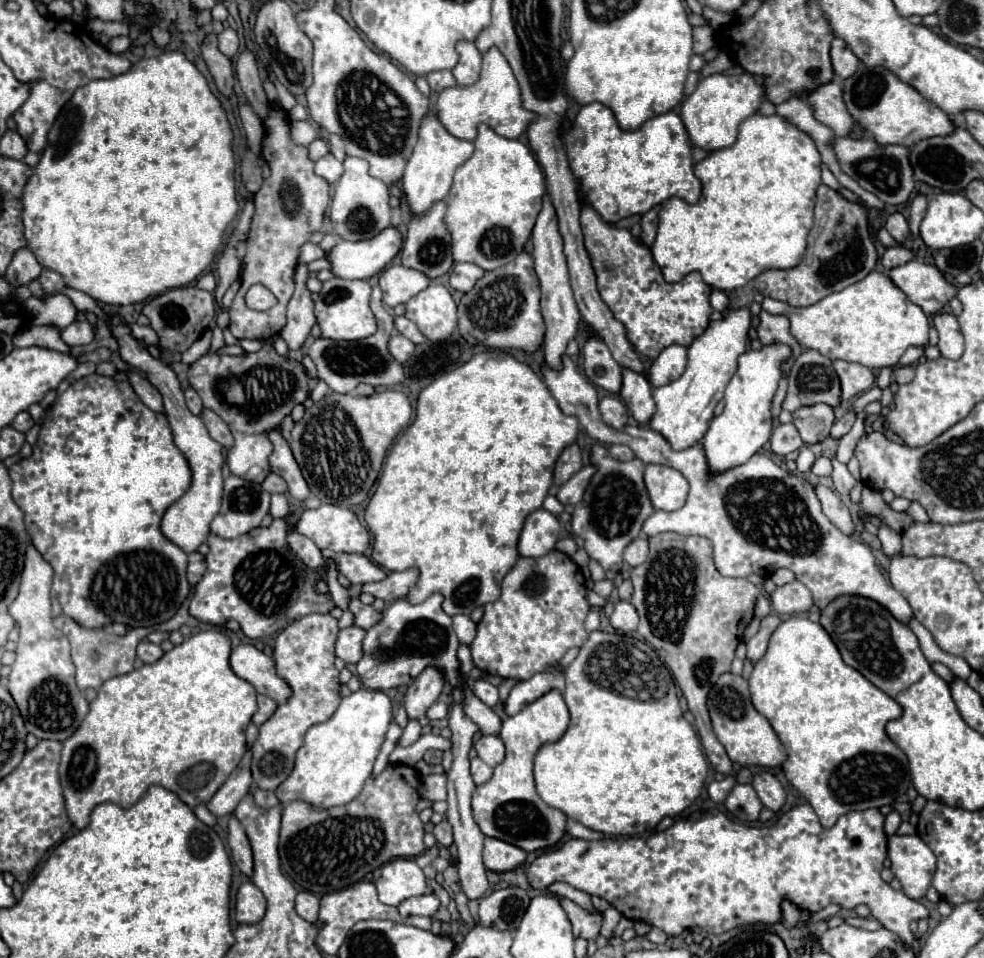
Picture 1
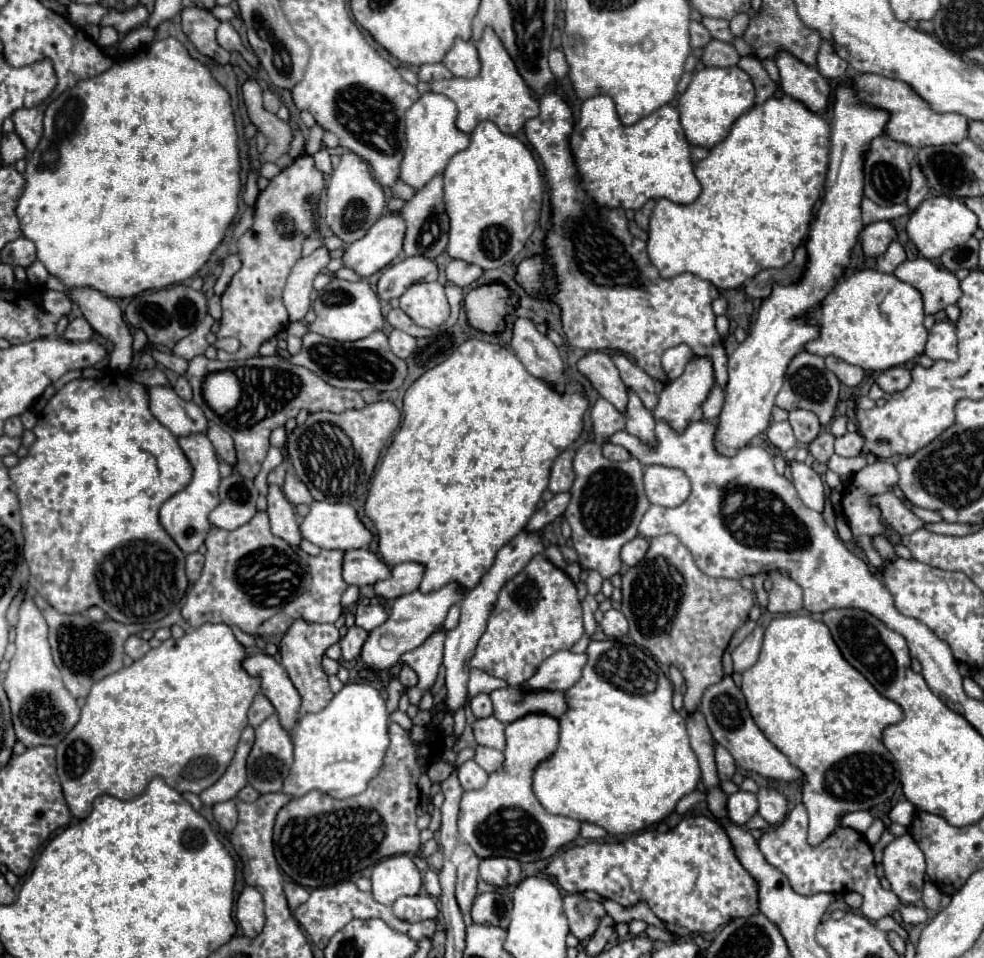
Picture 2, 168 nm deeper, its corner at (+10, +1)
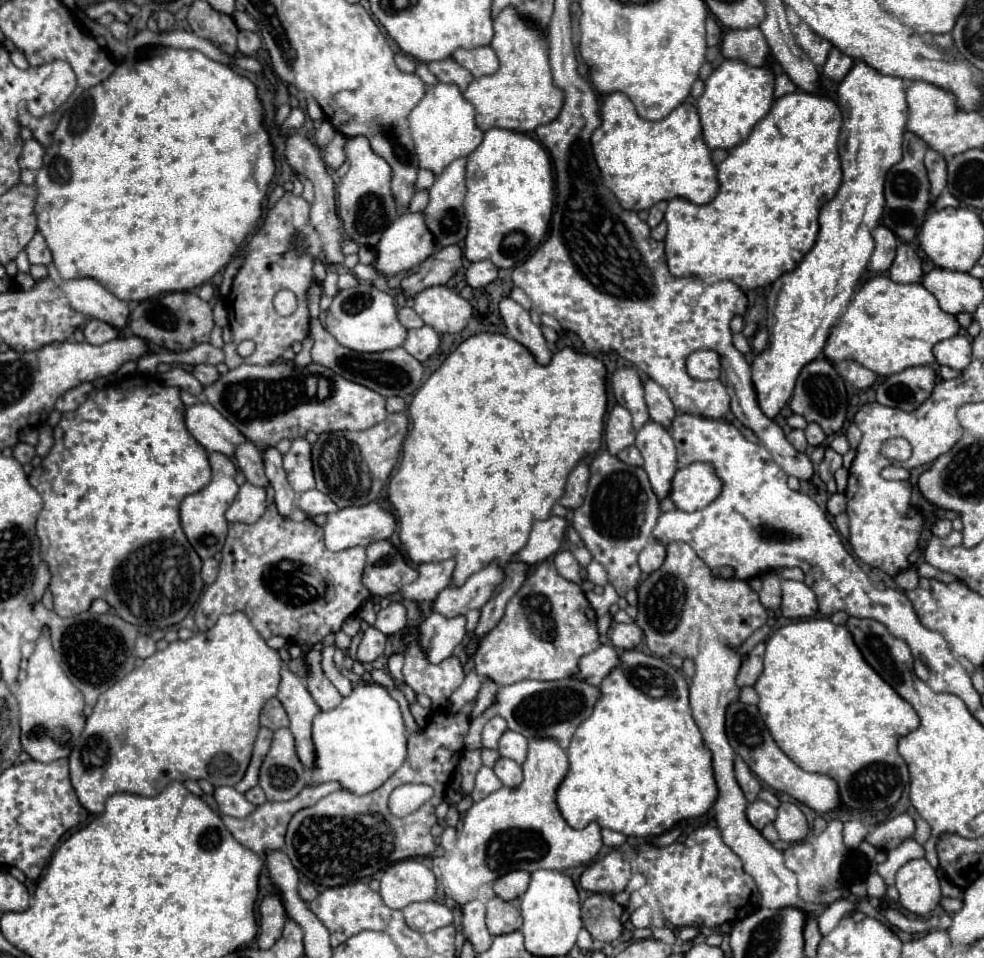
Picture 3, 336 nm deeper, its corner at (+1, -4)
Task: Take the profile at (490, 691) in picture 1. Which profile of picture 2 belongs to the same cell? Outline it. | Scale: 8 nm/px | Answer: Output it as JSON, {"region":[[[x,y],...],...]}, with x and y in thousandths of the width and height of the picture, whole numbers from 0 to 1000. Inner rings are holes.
{"region":[[[487,723],[487,725],[479,728],[477,738],[483,748],[497,748],[501,744],[501,736],[499,736],[499,730],[495,723]]]}

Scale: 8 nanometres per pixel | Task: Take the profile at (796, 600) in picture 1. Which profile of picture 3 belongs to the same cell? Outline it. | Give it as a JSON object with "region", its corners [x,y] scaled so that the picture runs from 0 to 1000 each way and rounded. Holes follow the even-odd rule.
{"region":[[[809,605],[795,608],[795,643],[799,645],[821,645],[831,639],[829,620]]]}

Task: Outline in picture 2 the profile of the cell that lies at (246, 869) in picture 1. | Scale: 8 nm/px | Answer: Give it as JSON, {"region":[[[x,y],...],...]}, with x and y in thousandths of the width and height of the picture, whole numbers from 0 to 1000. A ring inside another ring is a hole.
{"region":[[[229,836],[225,840],[216,842],[216,851],[218,857],[223,859],[225,865],[229,865],[231,870],[237,867],[237,863],[241,861],[241,844],[239,844],[239,836]]]}

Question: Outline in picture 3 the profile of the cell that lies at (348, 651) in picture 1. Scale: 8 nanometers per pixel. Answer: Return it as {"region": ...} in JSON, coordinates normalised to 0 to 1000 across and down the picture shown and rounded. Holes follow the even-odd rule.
{"region":[[[374,656],[372,660],[370,660],[370,666],[368,666],[368,670],[366,670],[366,674],[364,674],[364,681],[362,681],[362,687],[370,693],[370,691],[380,691],[388,681],[390,681],[390,676],[392,676],[392,664],[386,660],[386,658],[382,658],[382,656]]]}

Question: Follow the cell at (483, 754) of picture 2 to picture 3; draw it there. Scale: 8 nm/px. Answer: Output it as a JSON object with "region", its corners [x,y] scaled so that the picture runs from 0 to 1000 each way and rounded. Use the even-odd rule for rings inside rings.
{"region":[[[508,791],[502,800],[502,806],[516,823],[524,823],[530,816],[530,800],[518,791]]]}

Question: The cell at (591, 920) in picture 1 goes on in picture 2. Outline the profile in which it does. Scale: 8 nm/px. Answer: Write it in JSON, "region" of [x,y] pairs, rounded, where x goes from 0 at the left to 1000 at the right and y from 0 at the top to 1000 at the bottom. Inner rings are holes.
{"region":[[[588,932],[574,934],[572,947],[578,959],[578,972],[590,982],[605,974],[609,959],[615,955],[615,949],[609,941],[599,941]]]}

